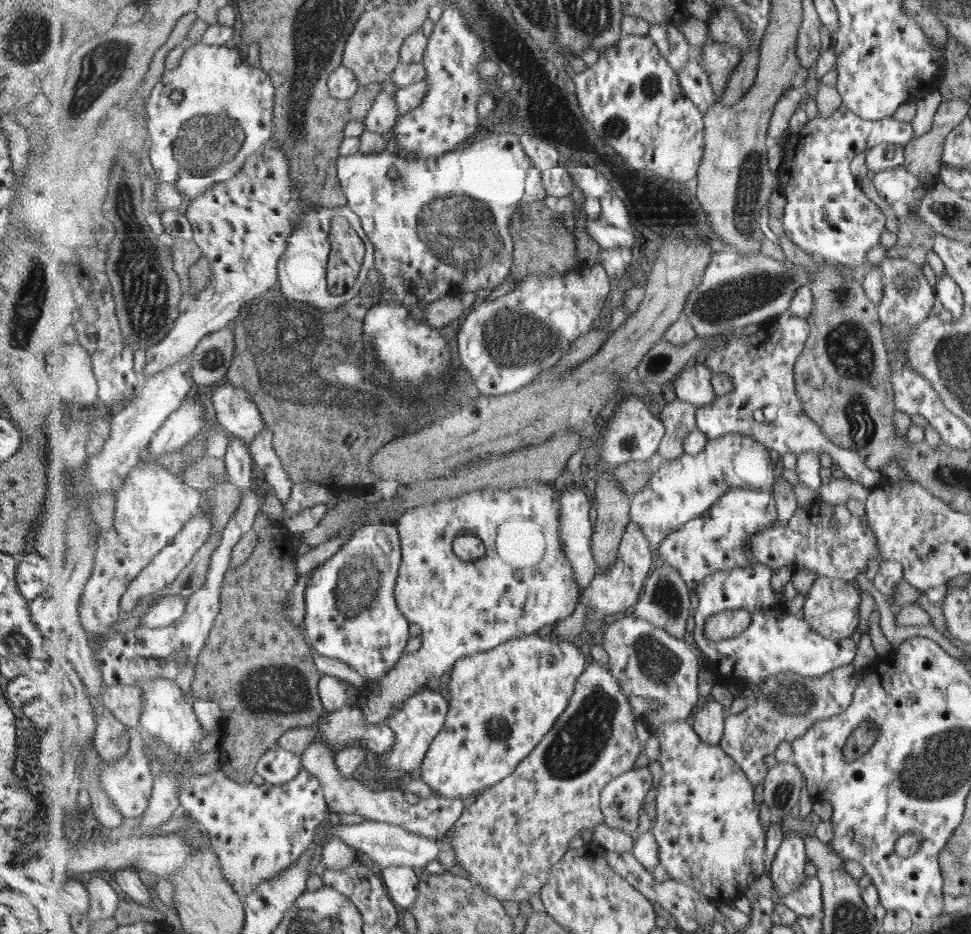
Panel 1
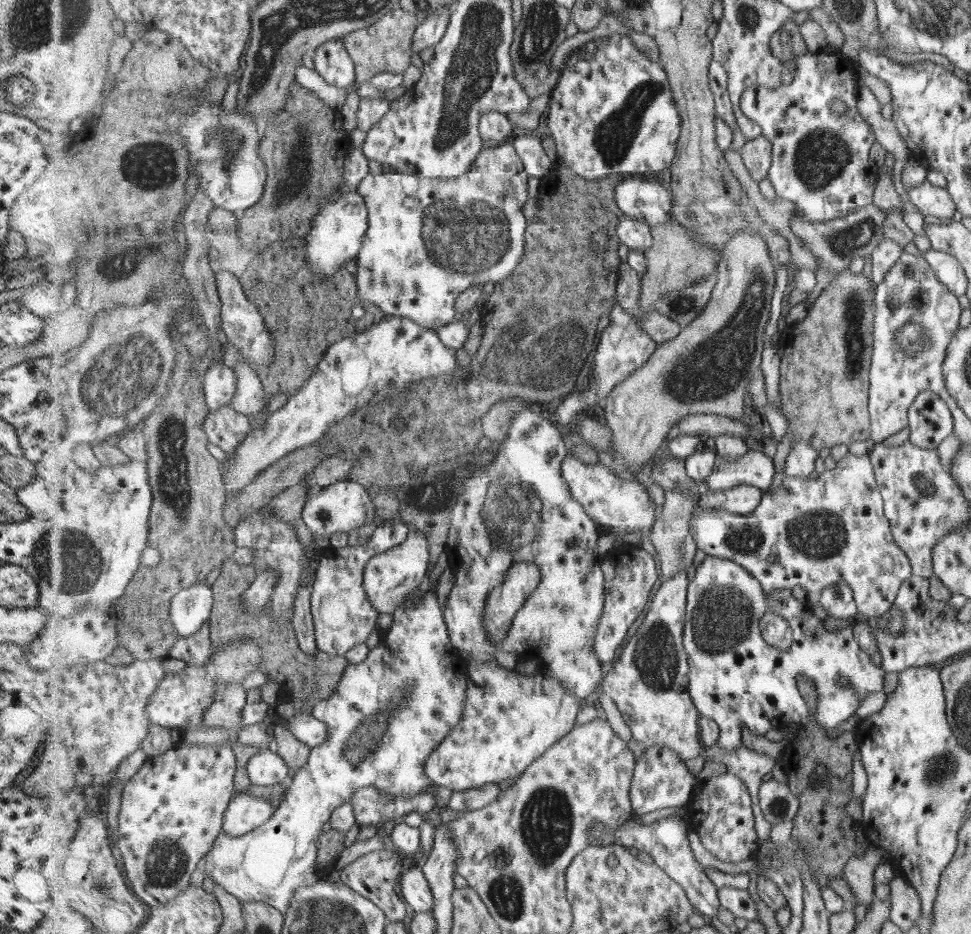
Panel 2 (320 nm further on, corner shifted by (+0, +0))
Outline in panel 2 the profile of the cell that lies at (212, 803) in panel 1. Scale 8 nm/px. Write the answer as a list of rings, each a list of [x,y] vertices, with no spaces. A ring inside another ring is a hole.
[[[236,792],[224,819],[223,832],[243,836],[266,824],[277,812],[271,800]]]

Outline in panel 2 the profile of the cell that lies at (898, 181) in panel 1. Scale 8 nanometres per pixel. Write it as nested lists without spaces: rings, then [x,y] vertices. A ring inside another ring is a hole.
[[[924,179],[918,186],[905,188],[905,191],[920,214],[937,218],[955,217],[954,203],[946,189],[933,186]]]

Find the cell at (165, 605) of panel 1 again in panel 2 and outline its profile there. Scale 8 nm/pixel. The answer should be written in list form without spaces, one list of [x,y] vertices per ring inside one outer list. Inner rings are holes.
[[[207,582],[185,588],[172,599],[171,616],[181,636],[189,637],[203,628],[214,609],[213,586]]]

